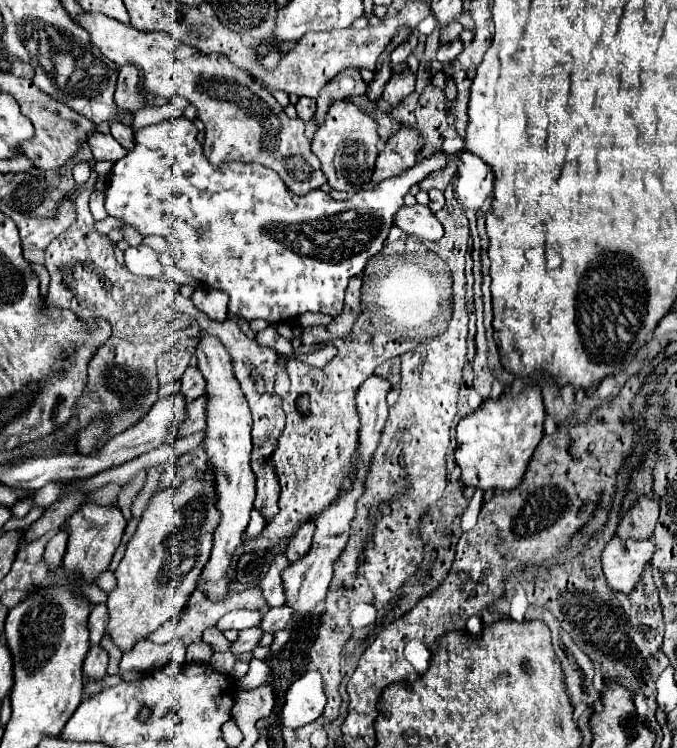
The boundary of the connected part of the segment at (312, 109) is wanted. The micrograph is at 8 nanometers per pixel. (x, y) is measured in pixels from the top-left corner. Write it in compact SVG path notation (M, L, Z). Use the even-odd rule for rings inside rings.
M300 97L298 103L296 103L296 111L298 111L298 117L306 123L312 121L314 113L316 113L316 99L310 99L310 97Z

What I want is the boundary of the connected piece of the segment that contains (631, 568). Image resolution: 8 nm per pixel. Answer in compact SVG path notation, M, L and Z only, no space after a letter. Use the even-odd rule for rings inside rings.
M614 535L602 551L602 569L608 579L608 585L614 591L630 593L644 569L644 565L654 555L652 541L618 541Z

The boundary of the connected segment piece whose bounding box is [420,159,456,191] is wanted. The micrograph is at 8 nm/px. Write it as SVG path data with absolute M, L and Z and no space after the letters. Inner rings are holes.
M450 159L444 169L436 171L436 173L430 173L430 175L420 183L420 189L422 189L422 191L430 191L430 189L440 189L440 191L444 191L446 185L452 181L454 173L456 173L456 161Z

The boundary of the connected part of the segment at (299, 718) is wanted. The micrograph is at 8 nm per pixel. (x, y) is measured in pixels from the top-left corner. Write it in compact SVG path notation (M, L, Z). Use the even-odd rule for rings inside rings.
M308 671L294 681L286 693L282 725L288 729L298 729L306 723L312 723L322 715L324 705L326 695L322 691L322 677L318 671Z

